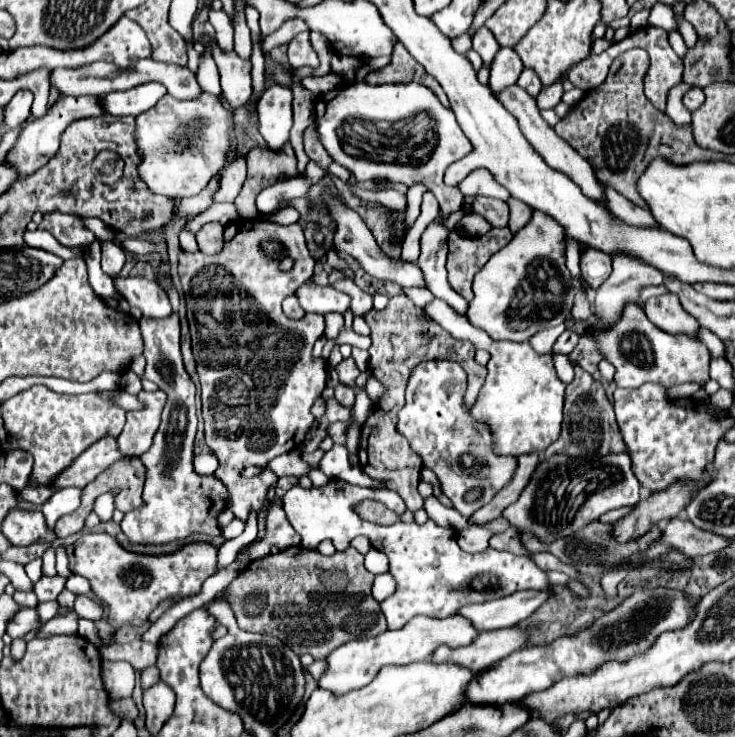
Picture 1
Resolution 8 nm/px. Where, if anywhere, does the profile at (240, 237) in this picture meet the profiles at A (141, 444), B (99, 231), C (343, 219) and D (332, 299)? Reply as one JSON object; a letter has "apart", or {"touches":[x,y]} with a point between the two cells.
{"A":"apart","B":"apart","C":"apart","D":{"touches":[301,285]}}

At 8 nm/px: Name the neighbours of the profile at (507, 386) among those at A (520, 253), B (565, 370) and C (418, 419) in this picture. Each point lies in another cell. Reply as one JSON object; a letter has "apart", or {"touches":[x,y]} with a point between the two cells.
{"A":{"touches":[489,335]},"B":{"touches":[556,372]},"C":{"touches":[489,437]}}

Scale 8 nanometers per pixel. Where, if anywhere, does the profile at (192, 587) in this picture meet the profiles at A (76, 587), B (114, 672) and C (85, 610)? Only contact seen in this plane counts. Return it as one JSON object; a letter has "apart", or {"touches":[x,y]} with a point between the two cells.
{"A":{"touches":[84,577]},"B":"apart","C":{"touches":[100,604]}}

